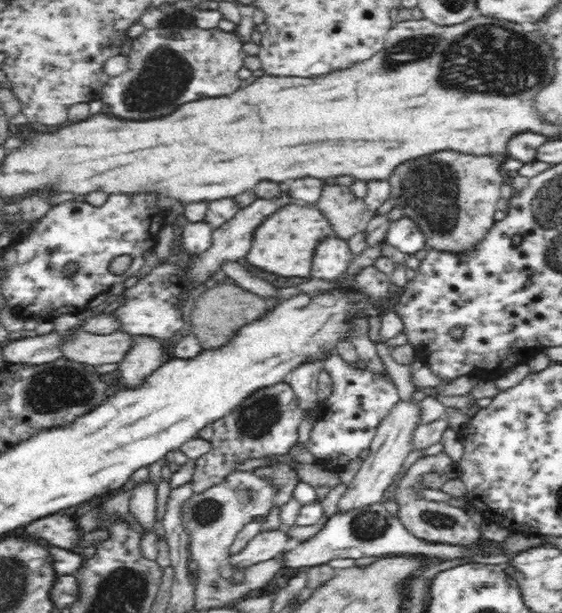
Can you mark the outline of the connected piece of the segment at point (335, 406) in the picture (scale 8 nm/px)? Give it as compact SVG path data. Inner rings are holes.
M340 355L324 358L324 368L333 380L332 394L320 403L320 411L309 440L308 450L326 471L344 466L354 458L365 455L374 440L378 425L388 416L390 409L401 399L394 379L388 373L374 373L372 369L355 368Z

